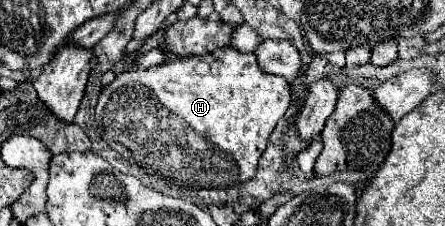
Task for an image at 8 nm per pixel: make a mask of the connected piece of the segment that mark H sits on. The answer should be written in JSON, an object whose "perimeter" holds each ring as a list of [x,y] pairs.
{"perimeter":[[[226,46],[204,56],[170,58],[158,66],[134,68],[118,74],[116,80],[100,92],[96,126],[106,144],[134,164],[150,164],[150,170],[156,170],[158,178],[182,188],[228,188],[256,174],[258,158],[262,150],[266,150],[268,138],[288,106],[290,88],[286,78],[264,72],[254,54],[244,54]]]}

